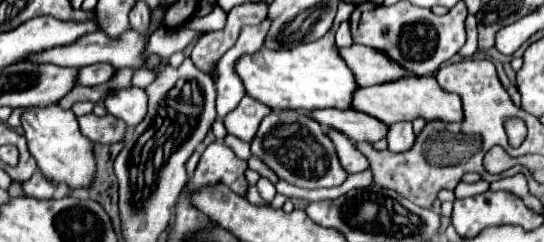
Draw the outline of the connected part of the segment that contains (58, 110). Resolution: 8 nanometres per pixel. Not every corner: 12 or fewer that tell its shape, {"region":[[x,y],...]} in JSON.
{"region":[[25,108],[21,126],[41,172],[69,188],[95,176],[73,110]]}

